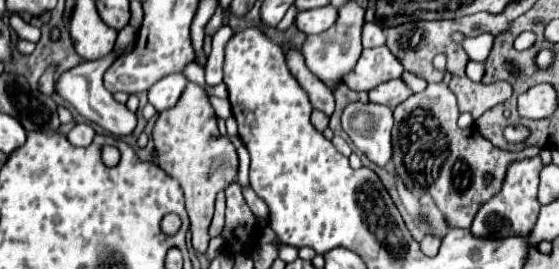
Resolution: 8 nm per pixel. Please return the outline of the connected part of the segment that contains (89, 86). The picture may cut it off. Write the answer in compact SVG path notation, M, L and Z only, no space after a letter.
M111 52L109 56L101 58L101 60L93 60L93 62L83 62L67 72L63 72L57 82L55 82L55 92L63 98L63 102L71 104L77 114L81 114L85 120L99 124L101 128L105 128L107 132L111 132L113 136L121 136L121 134L131 134L135 124L137 124L137 116L133 112L127 110L125 104L115 102L113 94L109 94L103 86L103 74L105 70L115 62L115 54Z

